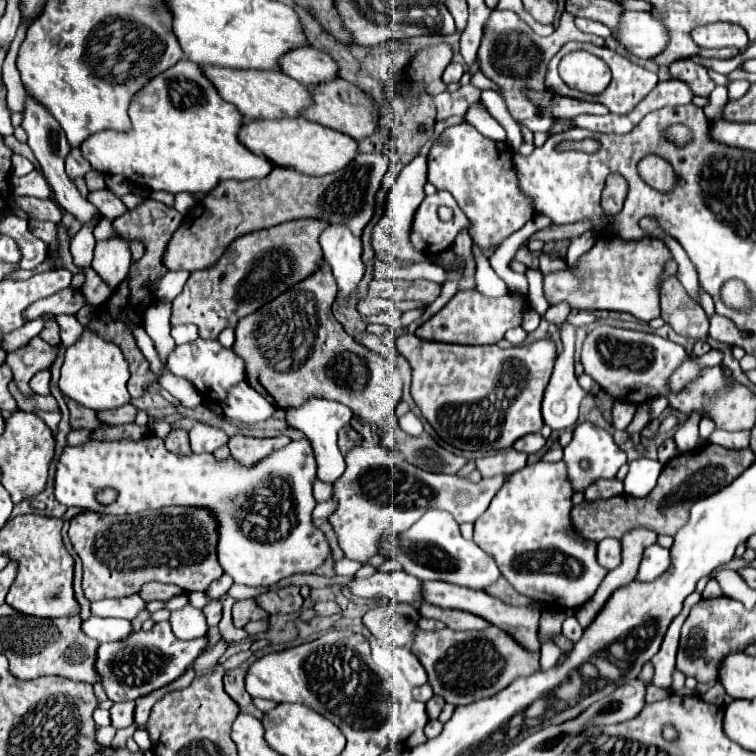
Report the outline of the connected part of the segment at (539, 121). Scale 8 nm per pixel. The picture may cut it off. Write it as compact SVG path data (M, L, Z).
M542 116L530 118L530 120L518 120L518 124L526 126L530 132L546 132L552 126L552 122L556 122L556 120L554 118L542 118Z

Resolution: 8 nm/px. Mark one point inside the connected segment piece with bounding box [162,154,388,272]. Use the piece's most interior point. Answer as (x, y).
(233, 208)

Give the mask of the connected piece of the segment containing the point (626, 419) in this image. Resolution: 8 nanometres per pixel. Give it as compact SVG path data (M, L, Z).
M618 400L616 406L614 406L614 410L612 410L612 428L624 430L632 422L634 412L636 412L634 404L626 404L626 402Z

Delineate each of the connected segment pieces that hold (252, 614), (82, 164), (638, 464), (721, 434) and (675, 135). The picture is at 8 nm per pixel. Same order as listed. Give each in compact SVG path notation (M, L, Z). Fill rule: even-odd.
M240 600L232 608L232 618L236 628L244 628L252 620L266 620L268 614L260 606L256 606L254 600Z
M72 148L70 154L66 156L66 174L68 174L68 178L74 180L78 176L84 176L88 170L90 170L90 164L82 158L80 148Z
M638 458L630 462L630 470L624 480L624 492L634 498L648 496L648 492L654 490L660 472L662 472L662 464L658 460Z
M714 430L710 436L712 444L720 444L724 448L732 450L744 450L750 446L750 430L742 432L724 432L724 430Z
M672 124L664 130L664 138L674 146L686 146L692 142L692 130L684 124Z

